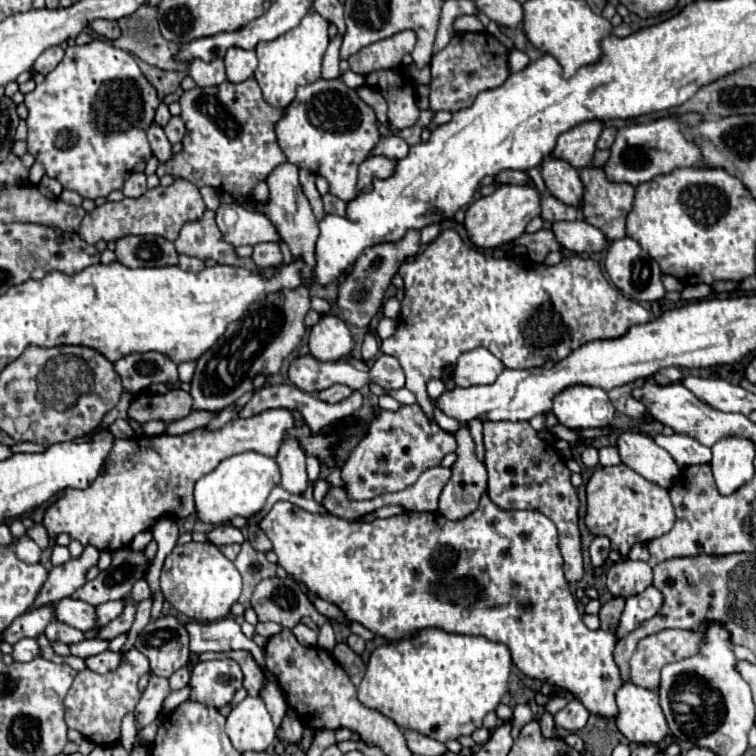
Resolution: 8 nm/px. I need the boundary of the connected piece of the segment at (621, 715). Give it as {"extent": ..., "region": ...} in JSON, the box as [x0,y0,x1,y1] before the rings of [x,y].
{"extent":[615,681,669,745],"region":[[[625,681],[617,691],[617,707],[619,707],[619,713],[615,717],[615,725],[631,743],[655,745],[655,743],[661,743],[661,739],[669,733],[669,727],[659,707],[659,697],[655,691],[637,687],[633,681]]]}

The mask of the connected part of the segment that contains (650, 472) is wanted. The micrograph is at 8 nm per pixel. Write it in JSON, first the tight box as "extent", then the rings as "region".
{"extent":[617,431,681,489],"region":[[[637,431],[621,433],[617,439],[617,447],[621,461],[627,467],[659,487],[671,489],[681,473],[679,465],[675,465],[675,459],[663,447],[655,445],[649,435]]]}

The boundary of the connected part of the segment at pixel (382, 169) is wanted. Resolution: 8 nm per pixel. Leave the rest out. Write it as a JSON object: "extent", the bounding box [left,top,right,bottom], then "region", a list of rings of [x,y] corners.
{"extent":[357,155,395,195],"region":[[[369,155],[359,165],[359,179],[357,179],[357,195],[371,191],[371,185],[375,179],[387,179],[391,173],[395,173],[395,159],[383,157],[383,155]]]}

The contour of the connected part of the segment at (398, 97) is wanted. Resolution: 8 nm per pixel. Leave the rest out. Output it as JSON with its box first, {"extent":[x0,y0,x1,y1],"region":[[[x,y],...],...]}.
{"extent":[365,69,419,129],"region":[[[381,69],[379,73],[369,73],[365,75],[365,85],[367,87],[377,87],[379,93],[385,97],[389,105],[389,123],[393,129],[405,129],[413,127],[419,121],[419,107],[415,103],[415,89],[405,89],[405,77],[399,69]]]}

